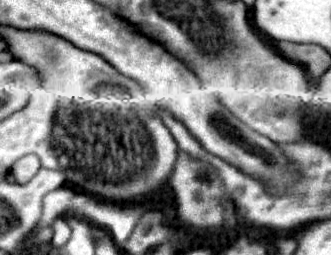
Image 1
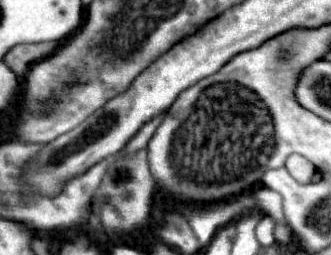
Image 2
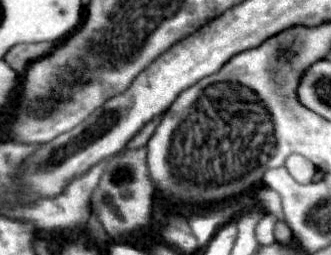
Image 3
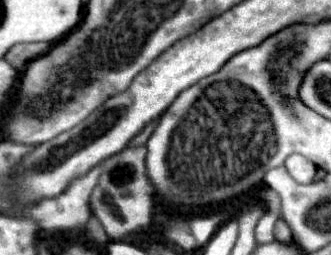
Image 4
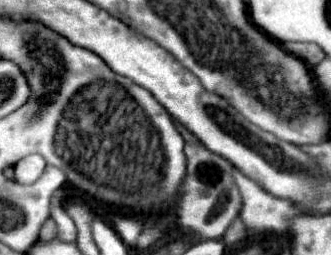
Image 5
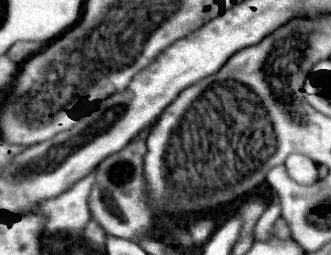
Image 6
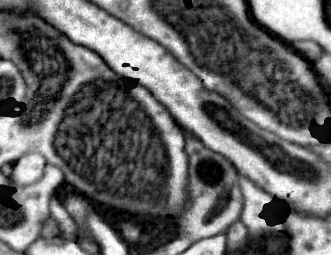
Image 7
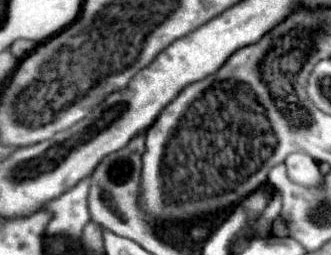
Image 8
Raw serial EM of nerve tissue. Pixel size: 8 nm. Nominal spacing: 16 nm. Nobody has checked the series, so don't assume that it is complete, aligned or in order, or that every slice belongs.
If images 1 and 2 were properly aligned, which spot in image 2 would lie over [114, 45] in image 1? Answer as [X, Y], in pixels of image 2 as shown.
[221, 45]

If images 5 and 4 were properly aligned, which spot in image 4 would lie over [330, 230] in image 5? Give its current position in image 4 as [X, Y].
[0, 230]

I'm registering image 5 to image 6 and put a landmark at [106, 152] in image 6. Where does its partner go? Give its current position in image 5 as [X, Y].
[224, 152]

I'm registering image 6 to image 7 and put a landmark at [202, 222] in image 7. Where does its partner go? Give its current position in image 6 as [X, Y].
[128, 222]

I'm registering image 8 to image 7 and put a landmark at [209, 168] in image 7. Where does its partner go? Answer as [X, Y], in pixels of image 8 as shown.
[121, 168]

